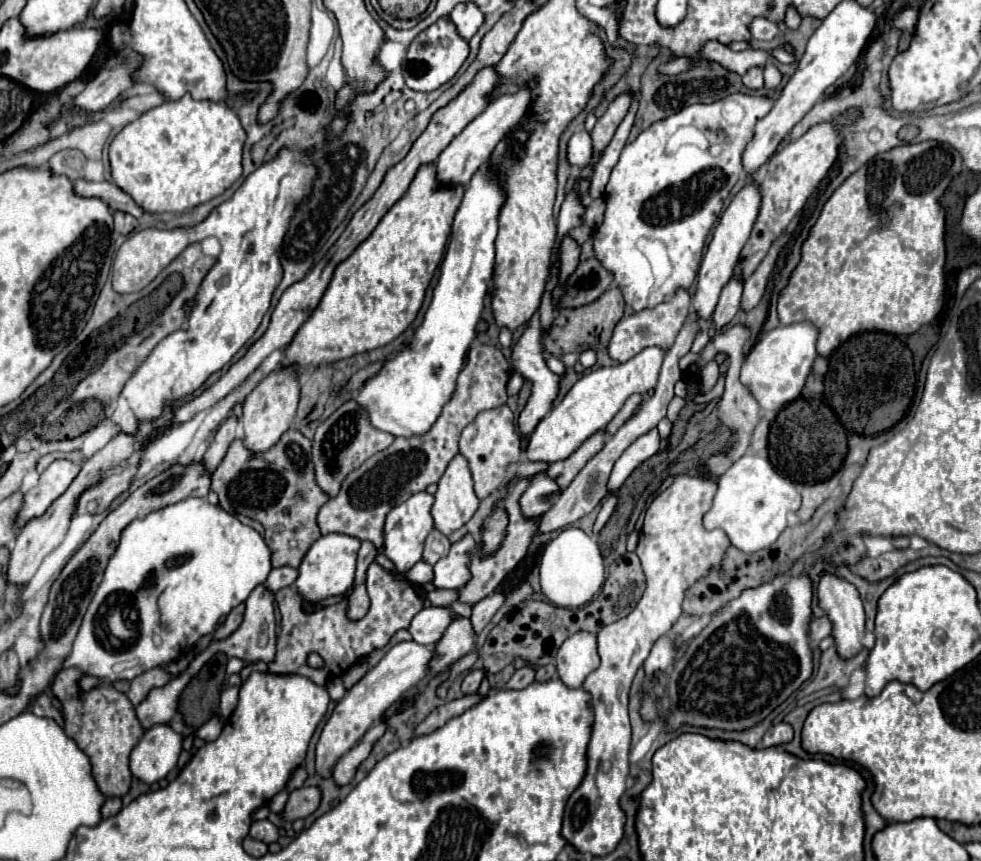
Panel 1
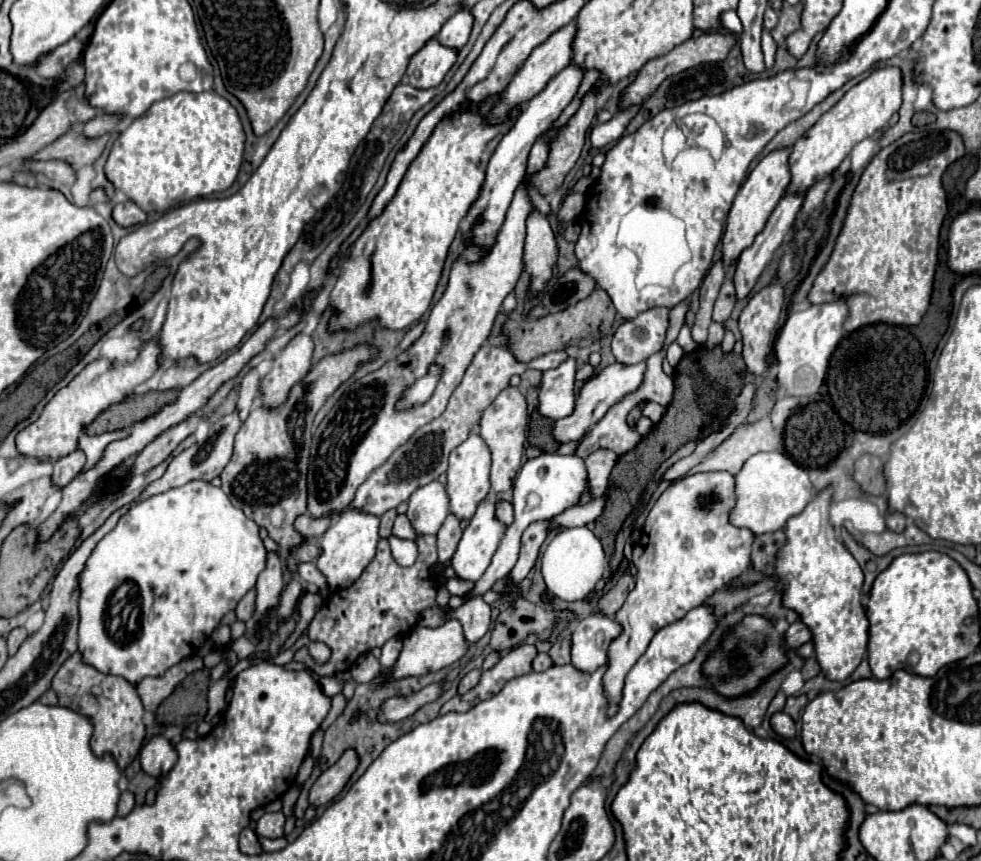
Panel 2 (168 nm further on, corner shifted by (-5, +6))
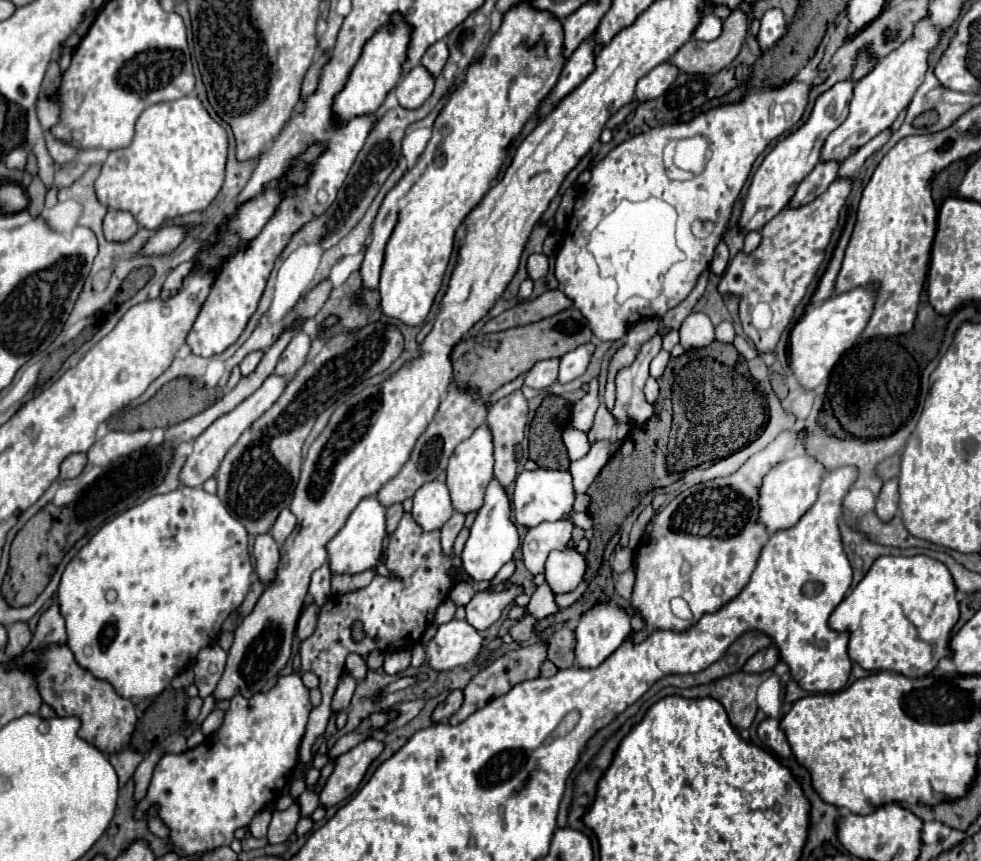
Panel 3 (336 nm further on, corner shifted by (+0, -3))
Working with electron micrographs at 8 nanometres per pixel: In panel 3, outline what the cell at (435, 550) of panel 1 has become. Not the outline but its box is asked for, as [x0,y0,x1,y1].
[441,513,465,553]

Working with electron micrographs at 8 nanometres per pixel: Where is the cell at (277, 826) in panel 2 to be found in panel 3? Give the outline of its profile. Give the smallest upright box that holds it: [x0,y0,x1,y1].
[267,803,301,843]

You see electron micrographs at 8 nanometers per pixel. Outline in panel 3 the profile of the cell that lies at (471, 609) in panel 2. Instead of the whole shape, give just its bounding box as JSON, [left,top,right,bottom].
[465,583,523,631]

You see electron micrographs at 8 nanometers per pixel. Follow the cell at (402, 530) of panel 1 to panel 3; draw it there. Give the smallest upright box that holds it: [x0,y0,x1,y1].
[411,479,455,531]

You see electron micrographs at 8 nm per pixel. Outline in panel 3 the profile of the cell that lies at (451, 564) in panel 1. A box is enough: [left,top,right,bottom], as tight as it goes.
[461,479,519,581]

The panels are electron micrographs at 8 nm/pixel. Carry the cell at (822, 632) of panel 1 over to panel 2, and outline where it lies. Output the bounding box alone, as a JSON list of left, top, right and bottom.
[786,620,812,650]

